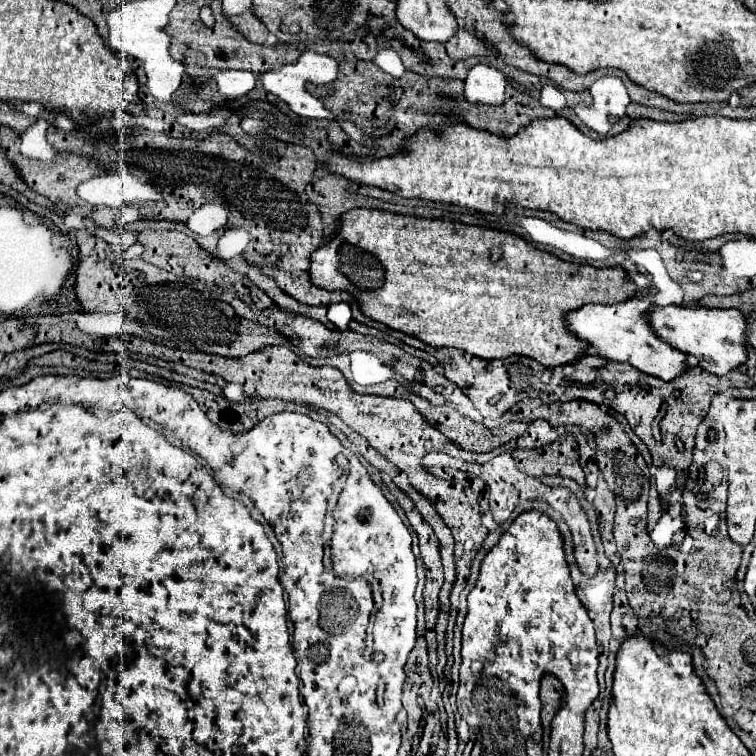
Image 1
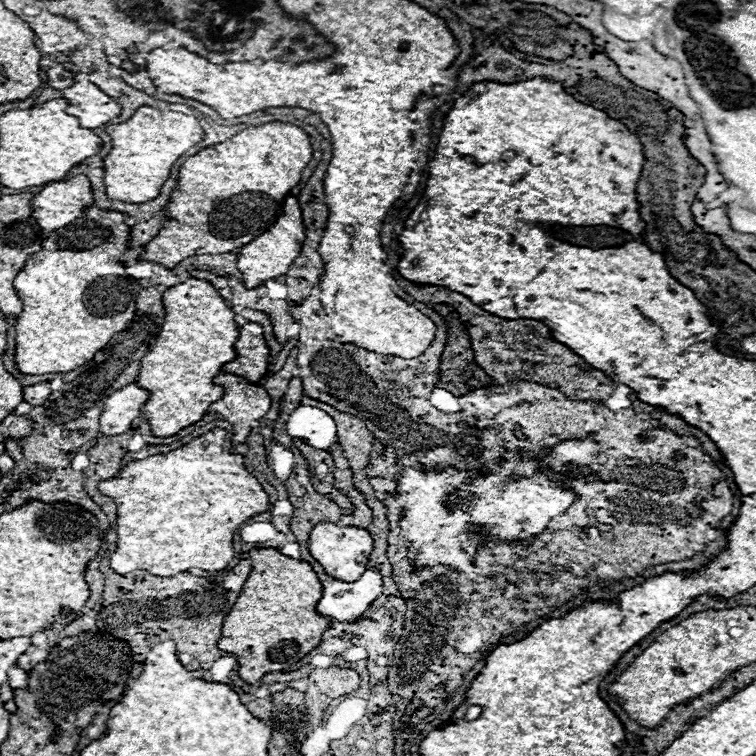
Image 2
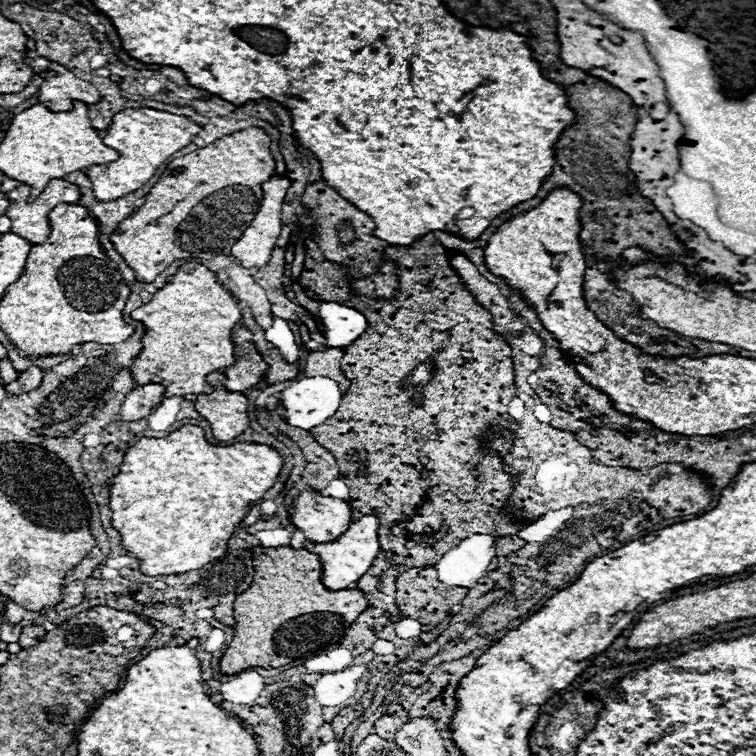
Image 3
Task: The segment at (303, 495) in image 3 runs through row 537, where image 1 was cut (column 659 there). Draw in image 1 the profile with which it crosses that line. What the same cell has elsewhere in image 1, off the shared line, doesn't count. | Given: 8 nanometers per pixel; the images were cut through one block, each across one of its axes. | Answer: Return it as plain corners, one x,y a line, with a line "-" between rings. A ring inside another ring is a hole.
654,306
646,320
654,334
672,344
676,350
694,356
698,366
716,376
728,374
746,362
746,320
740,310
710,310
710,308
688,308
688,306

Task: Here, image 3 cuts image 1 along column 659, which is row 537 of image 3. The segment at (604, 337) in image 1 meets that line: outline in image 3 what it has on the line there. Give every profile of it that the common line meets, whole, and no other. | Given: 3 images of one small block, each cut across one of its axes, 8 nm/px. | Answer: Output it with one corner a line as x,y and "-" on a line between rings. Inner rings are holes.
364,514
362,518
354,520
348,530
336,540
336,542
326,542
326,544
314,544
314,542
304,542
306,550
312,554
320,556
322,562
322,584
330,590
346,590
354,588
358,578
372,566
380,544
378,544
378,518
372,514

